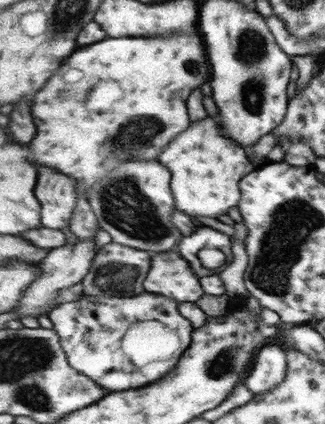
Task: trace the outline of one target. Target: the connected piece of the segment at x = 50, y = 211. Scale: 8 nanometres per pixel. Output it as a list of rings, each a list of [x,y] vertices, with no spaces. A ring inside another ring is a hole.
[[[39,164],[39,188],[35,194],[43,200],[43,226],[69,228],[78,206],[77,182],[68,174]]]

